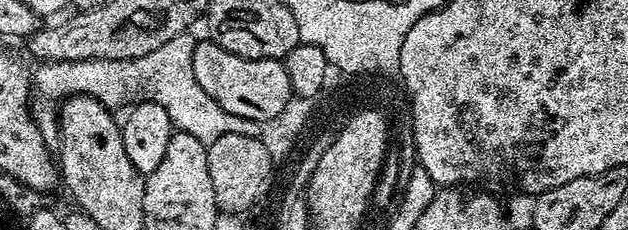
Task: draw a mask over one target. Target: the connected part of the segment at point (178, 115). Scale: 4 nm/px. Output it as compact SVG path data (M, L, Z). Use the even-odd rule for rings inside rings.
M187 31L176 35L151 54L127 61L52 61L39 64L39 69L35 68L32 73L30 114L40 135L44 135L44 143L53 146L56 141L56 103L79 95L91 97L111 111L118 111L121 105L155 101L167 111L175 130L194 135L207 147L220 139L220 135L259 136L260 125L246 125L244 118L238 121L240 115L224 111L224 107L220 107L220 103L216 103L216 99L212 99L200 83L196 83L196 71L192 71L196 37L192 34Z

